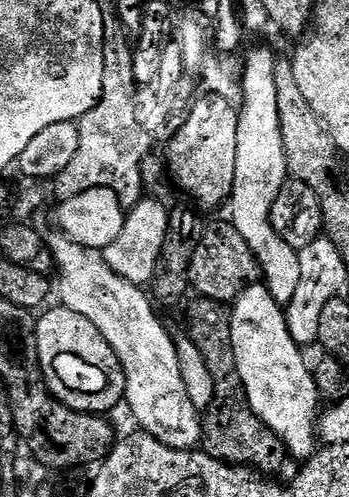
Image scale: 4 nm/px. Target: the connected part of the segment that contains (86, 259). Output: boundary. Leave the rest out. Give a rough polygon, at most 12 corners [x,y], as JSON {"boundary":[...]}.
{"boundary":[[57,230],[61,307],[112,346],[137,427],[197,449],[175,337],[139,285]]}

